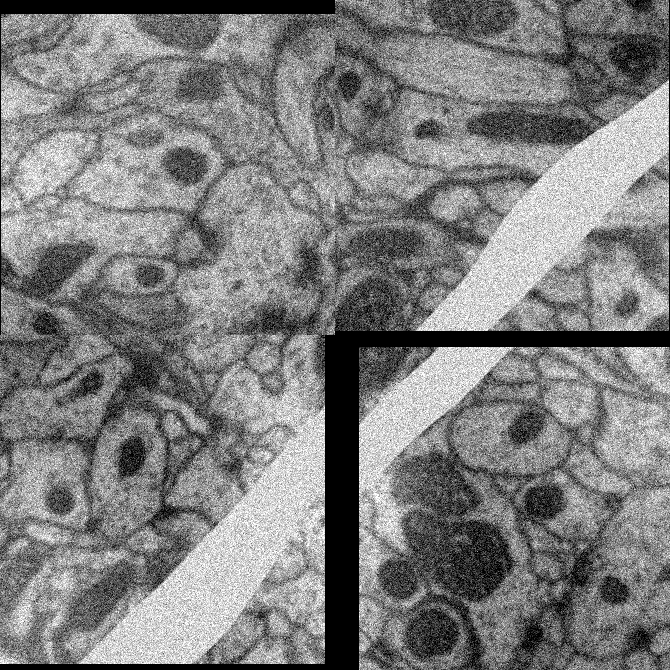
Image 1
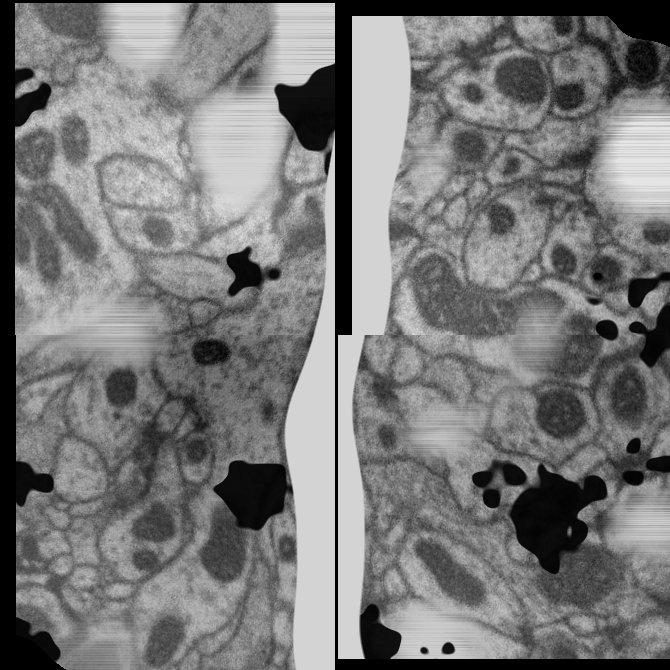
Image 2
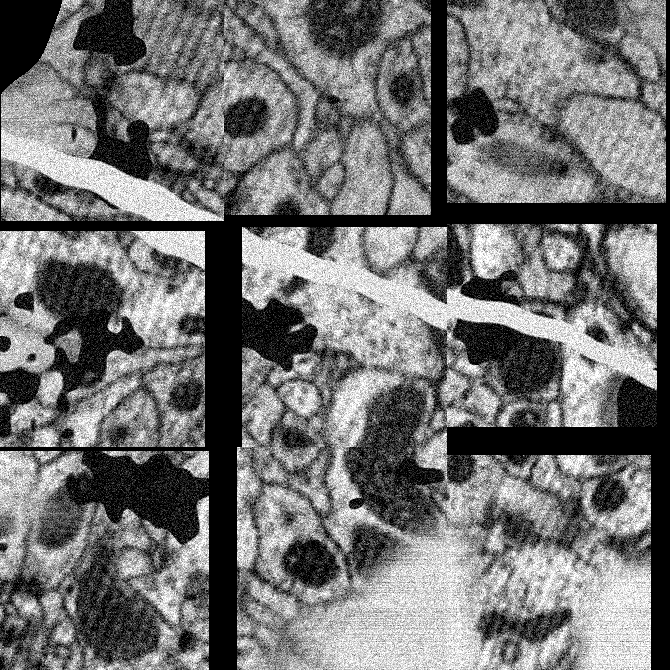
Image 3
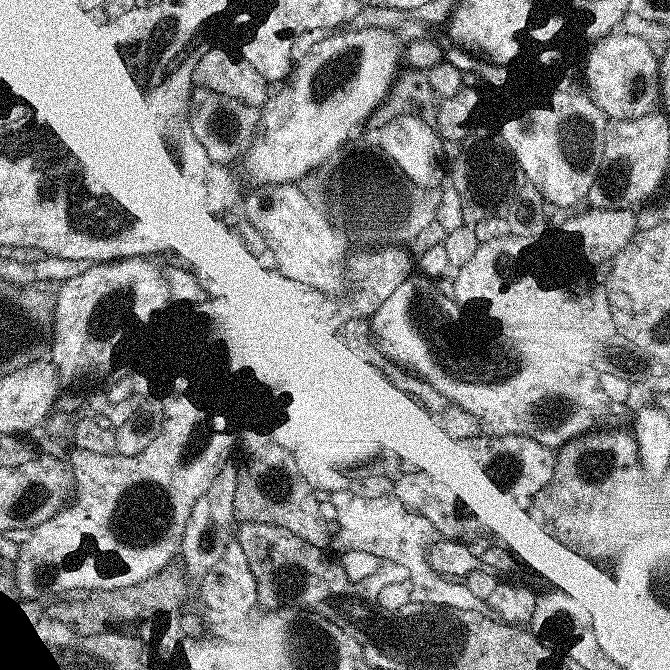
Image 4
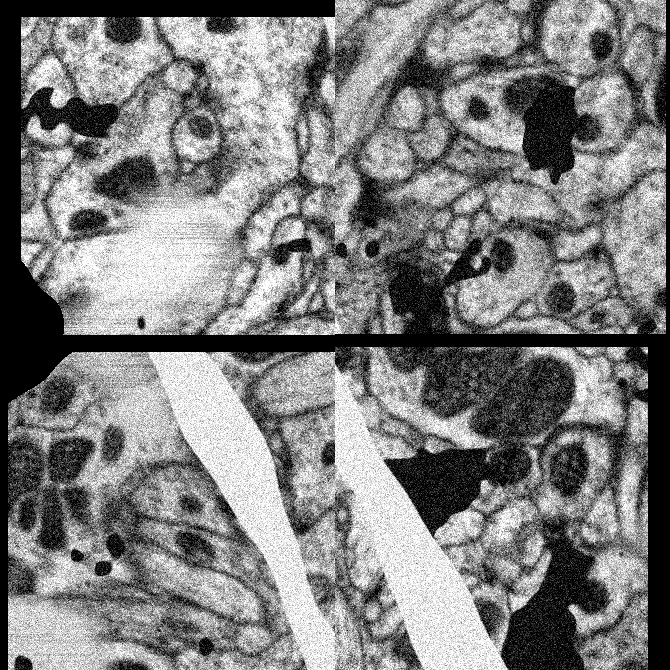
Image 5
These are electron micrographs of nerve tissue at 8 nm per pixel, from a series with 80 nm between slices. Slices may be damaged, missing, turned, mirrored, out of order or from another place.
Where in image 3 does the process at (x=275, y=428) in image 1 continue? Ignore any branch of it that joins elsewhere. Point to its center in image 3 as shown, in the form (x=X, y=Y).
(x=311, y=484)

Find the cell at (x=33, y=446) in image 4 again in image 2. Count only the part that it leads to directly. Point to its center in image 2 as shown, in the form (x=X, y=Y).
(x=80, y=532)

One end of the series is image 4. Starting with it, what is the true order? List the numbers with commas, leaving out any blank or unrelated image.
4, 3, 2, 5, 1

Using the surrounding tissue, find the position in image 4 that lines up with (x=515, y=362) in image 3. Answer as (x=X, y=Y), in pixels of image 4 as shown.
(x=481, y=181)

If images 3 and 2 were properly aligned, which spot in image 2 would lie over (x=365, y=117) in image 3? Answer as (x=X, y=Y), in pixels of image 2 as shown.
(x=165, y=272)

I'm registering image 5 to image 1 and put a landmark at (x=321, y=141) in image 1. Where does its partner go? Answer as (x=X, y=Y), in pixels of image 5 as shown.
(x=226, y=575)

